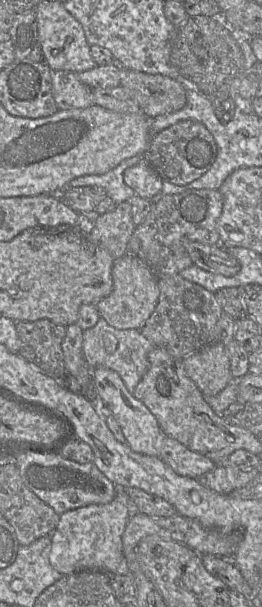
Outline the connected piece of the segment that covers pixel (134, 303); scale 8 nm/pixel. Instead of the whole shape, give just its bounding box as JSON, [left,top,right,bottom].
[95,253,160,329]

